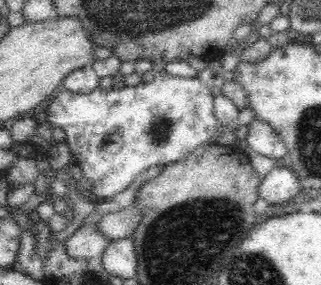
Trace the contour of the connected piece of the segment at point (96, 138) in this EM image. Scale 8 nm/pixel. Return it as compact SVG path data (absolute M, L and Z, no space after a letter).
M165 70L154 73L151 81L146 80L135 86L98 86L88 93L63 89L50 99L46 112L47 120L60 126L67 134L66 141L73 153L73 160L82 168L83 176L93 184L93 193L109 199L128 188L139 174L151 166L178 162L203 144L234 145L234 130L220 129L212 108L212 94L197 76L181 77Z

